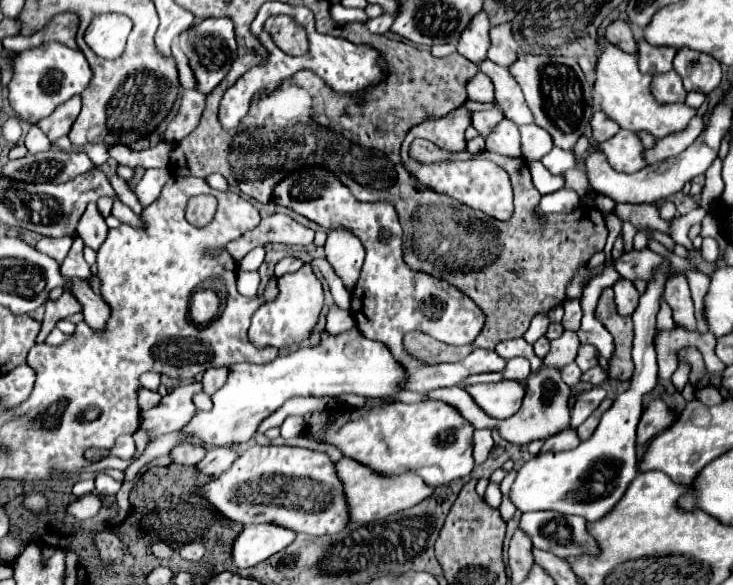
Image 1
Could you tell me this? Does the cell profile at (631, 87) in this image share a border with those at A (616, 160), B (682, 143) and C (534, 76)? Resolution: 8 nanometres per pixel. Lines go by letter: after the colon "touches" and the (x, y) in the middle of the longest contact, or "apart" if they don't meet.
A: touches (628, 130)
B: touches (680, 131)
C: touches (592, 89)

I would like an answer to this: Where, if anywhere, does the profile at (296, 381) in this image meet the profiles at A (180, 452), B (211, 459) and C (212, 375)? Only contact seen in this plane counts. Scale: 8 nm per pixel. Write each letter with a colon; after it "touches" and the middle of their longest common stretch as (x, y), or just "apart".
A: touches (198, 442)
B: touches (224, 447)
C: touches (223, 384)

